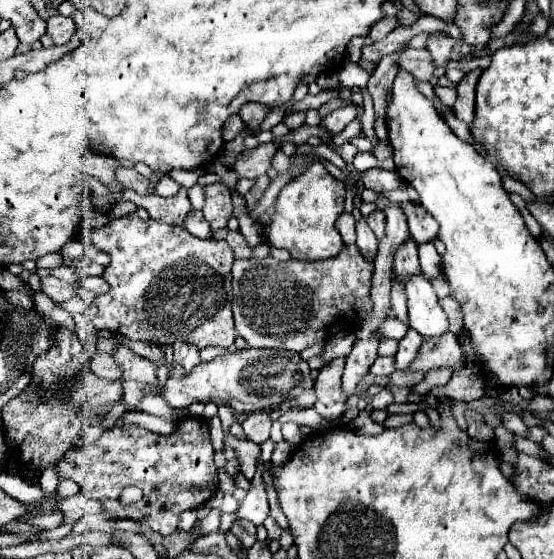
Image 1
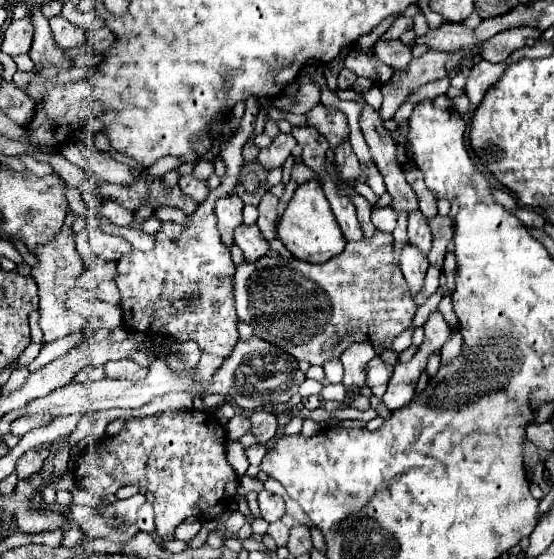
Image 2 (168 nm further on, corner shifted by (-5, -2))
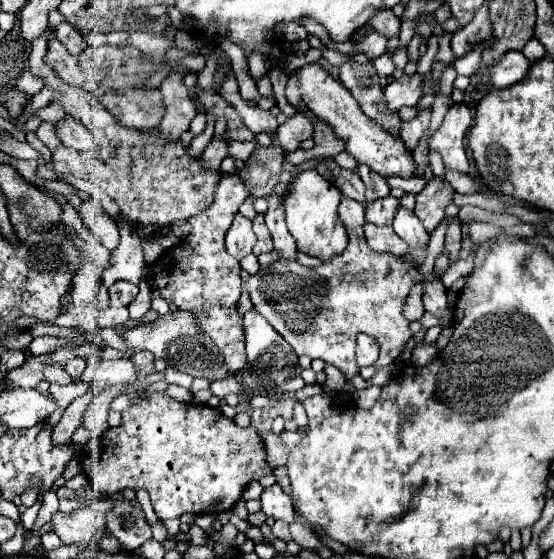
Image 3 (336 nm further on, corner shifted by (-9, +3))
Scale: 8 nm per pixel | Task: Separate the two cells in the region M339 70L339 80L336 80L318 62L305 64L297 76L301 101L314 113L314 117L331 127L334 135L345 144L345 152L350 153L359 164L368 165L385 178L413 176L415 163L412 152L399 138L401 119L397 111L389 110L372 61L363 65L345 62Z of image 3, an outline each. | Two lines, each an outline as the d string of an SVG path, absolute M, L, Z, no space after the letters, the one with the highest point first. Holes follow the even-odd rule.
M372 61L363 65L357 62L345 62L339 70L339 81L352 93L368 119L390 135L399 136L401 119L397 111L389 110L379 83L379 75Z
M318 62L305 64L298 72L301 101L314 113L314 117L330 126L332 132L345 144L345 152L350 153L359 163L368 165L378 175L408 178L413 176L415 163L412 152L404 146L399 136L390 135L368 119L360 109L352 93L341 81L332 77Z

